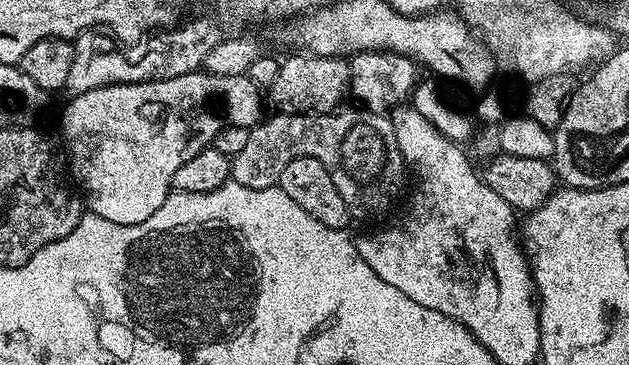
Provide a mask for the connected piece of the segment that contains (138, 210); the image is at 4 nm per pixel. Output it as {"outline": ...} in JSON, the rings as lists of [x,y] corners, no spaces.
{"outline":[[[205,70],[164,81],[108,84],[73,97],[62,112],[62,136],[66,139],[69,171],[82,179],[85,207],[93,215],[117,224],[139,224],[144,218],[152,218],[172,191],[172,174],[188,158],[196,158],[200,150],[213,145],[216,134],[227,125],[253,128],[264,116],[262,100],[264,104],[263,93],[249,75],[221,76]]]}

